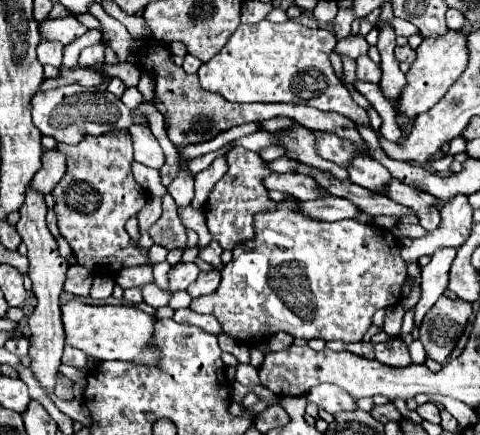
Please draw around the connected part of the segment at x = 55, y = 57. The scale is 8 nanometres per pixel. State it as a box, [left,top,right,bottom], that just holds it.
[37,39,63,67]

